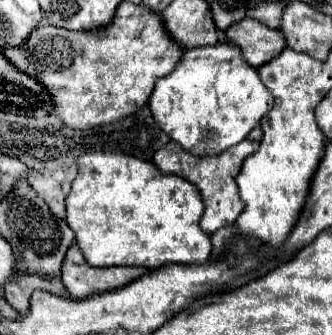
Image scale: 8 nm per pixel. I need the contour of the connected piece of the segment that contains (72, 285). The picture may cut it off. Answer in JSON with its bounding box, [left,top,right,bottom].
[62,244,148,298]

